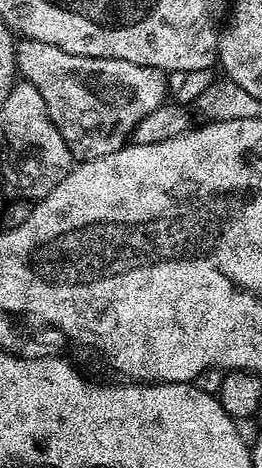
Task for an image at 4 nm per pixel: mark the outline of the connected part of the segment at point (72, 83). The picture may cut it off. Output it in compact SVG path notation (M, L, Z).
M21 38L16 46L18 73L47 102L47 114L51 114L51 122L63 134L63 142L67 142L74 161L115 154L115 150L130 143L135 126L151 110L166 103L167 76L157 68L123 62L119 58L83 58L79 54L67 54L67 50L51 46L51 42Z

